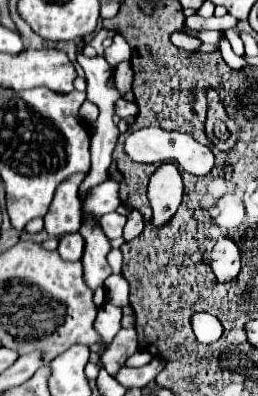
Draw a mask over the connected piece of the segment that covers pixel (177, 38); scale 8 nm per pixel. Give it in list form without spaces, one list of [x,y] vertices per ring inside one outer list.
[[[174,32],[170,39],[176,47],[187,51],[196,51],[197,48],[202,44],[198,38],[186,35],[182,32]]]

